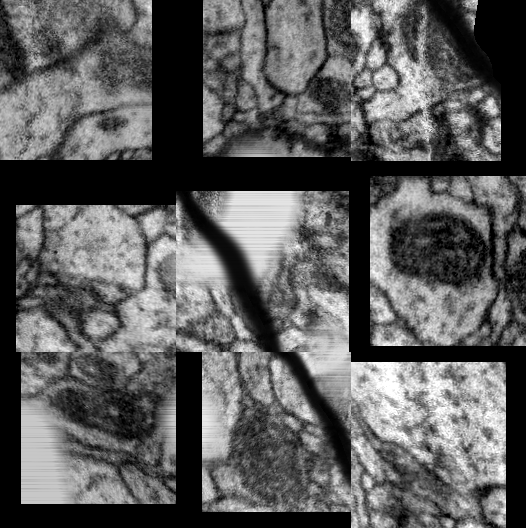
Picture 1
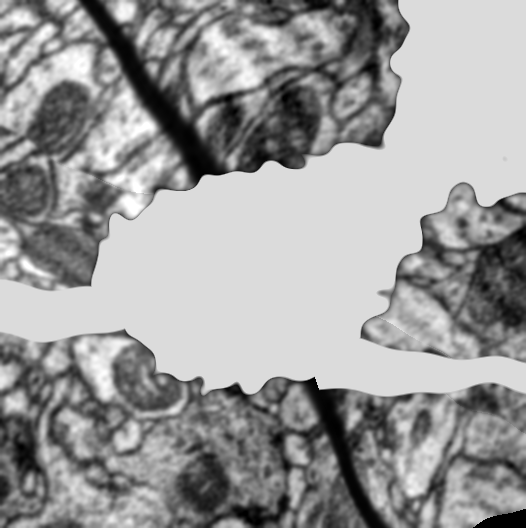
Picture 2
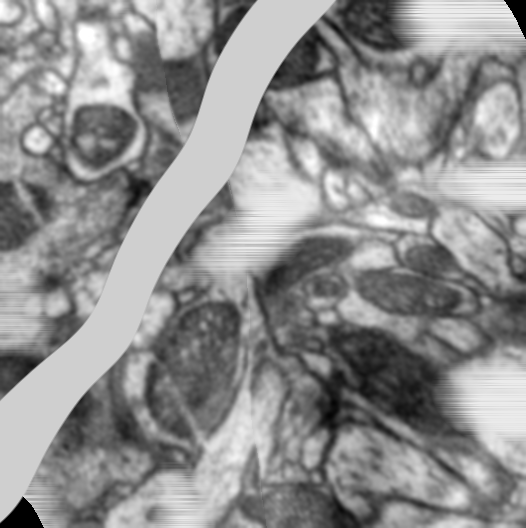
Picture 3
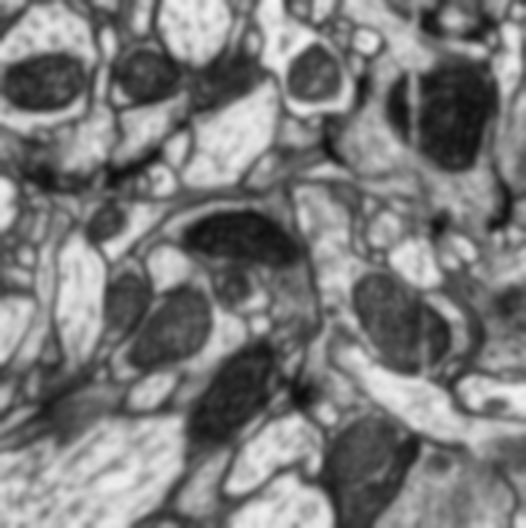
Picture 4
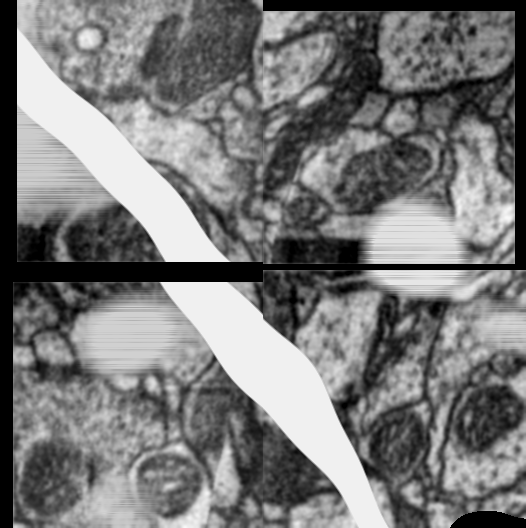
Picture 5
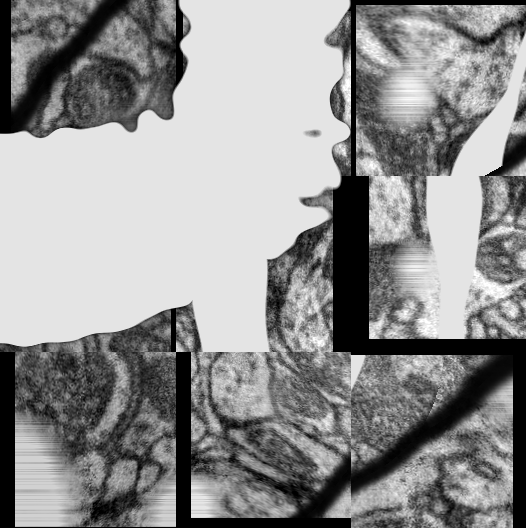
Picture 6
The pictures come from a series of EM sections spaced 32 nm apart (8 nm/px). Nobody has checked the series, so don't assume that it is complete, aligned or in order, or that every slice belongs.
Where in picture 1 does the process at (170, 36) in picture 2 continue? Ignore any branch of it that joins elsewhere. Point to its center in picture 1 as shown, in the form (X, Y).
(245, 103)

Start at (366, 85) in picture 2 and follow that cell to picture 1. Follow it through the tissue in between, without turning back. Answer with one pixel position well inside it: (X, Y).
(501, 507)

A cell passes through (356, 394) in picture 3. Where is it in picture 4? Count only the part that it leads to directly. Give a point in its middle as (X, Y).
(280, 397)

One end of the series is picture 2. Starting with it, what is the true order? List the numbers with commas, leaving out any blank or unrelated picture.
2, 5, 6, 3, 4, 1

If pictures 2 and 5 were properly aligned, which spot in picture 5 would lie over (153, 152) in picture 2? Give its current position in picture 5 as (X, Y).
(428, 341)

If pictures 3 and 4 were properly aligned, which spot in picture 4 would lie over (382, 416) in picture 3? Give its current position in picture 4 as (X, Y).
(258, 420)

